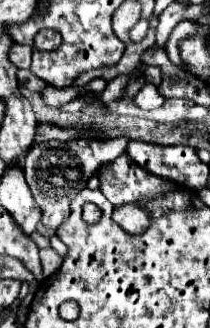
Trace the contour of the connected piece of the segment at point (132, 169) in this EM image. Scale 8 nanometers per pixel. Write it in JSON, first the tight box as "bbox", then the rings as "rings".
{"bbox":[98,153,180,207],"rings":[[[122,153],[112,163],[104,163],[98,169],[98,179],[100,189],[114,207],[122,203],[136,203],[138,199],[156,199],[158,195],[166,195],[180,187],[170,179],[150,175],[126,153]]]}

